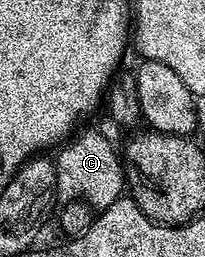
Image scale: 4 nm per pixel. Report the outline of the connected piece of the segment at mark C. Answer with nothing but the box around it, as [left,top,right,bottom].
[56,129,124,211]

